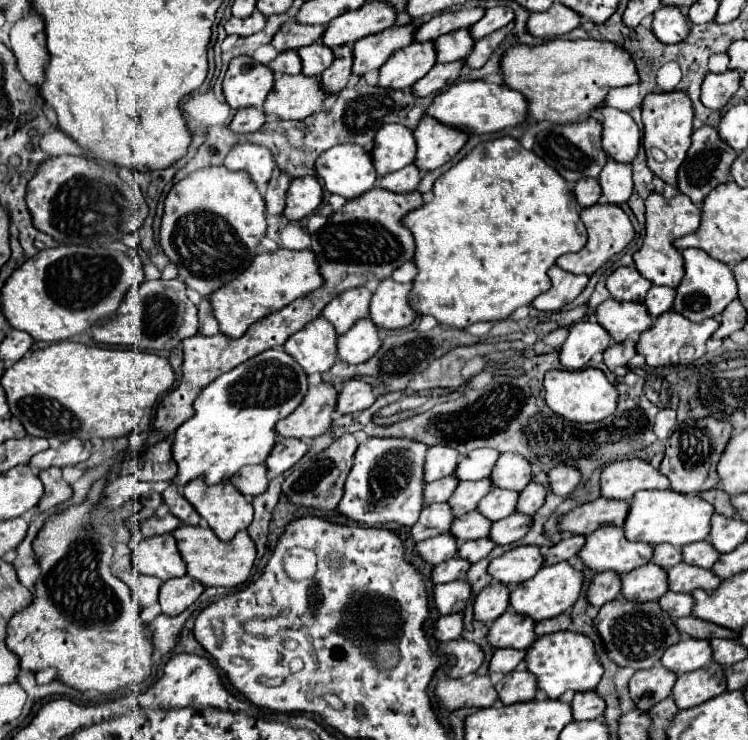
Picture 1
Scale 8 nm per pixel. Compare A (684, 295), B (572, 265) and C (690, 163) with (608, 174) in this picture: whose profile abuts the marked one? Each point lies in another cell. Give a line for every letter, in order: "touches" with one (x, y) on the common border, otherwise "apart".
A: apart
B: touches (613, 203)
C: apart

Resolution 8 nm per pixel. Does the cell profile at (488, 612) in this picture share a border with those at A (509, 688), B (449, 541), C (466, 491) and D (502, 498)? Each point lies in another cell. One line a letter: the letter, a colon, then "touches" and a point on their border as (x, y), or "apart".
A: apart
B: apart
C: apart
D: apart

